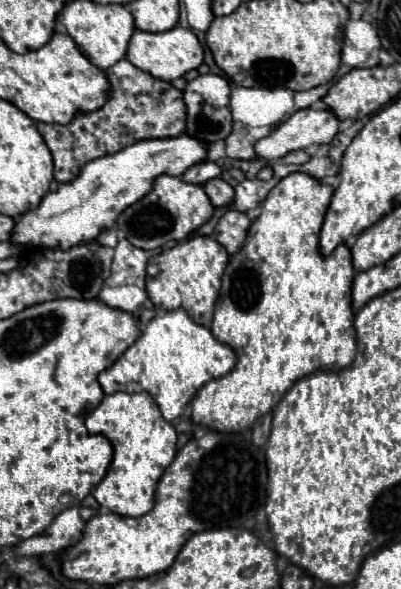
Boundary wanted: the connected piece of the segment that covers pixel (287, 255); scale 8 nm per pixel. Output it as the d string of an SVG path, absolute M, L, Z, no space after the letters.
M293 172L285 176L261 204L261 214L251 222L241 252L233 254L225 272L223 286L215 304L213 336L237 352L235 368L207 382L193 398L193 422L211 426L217 432L243 432L257 418L271 412L285 392L301 378L315 370L347 368L357 352L357 334L353 328L355 312L351 306L353 260L345 244L323 256L319 250L319 232L327 206L333 196L333 186L321 184L315 176Z

